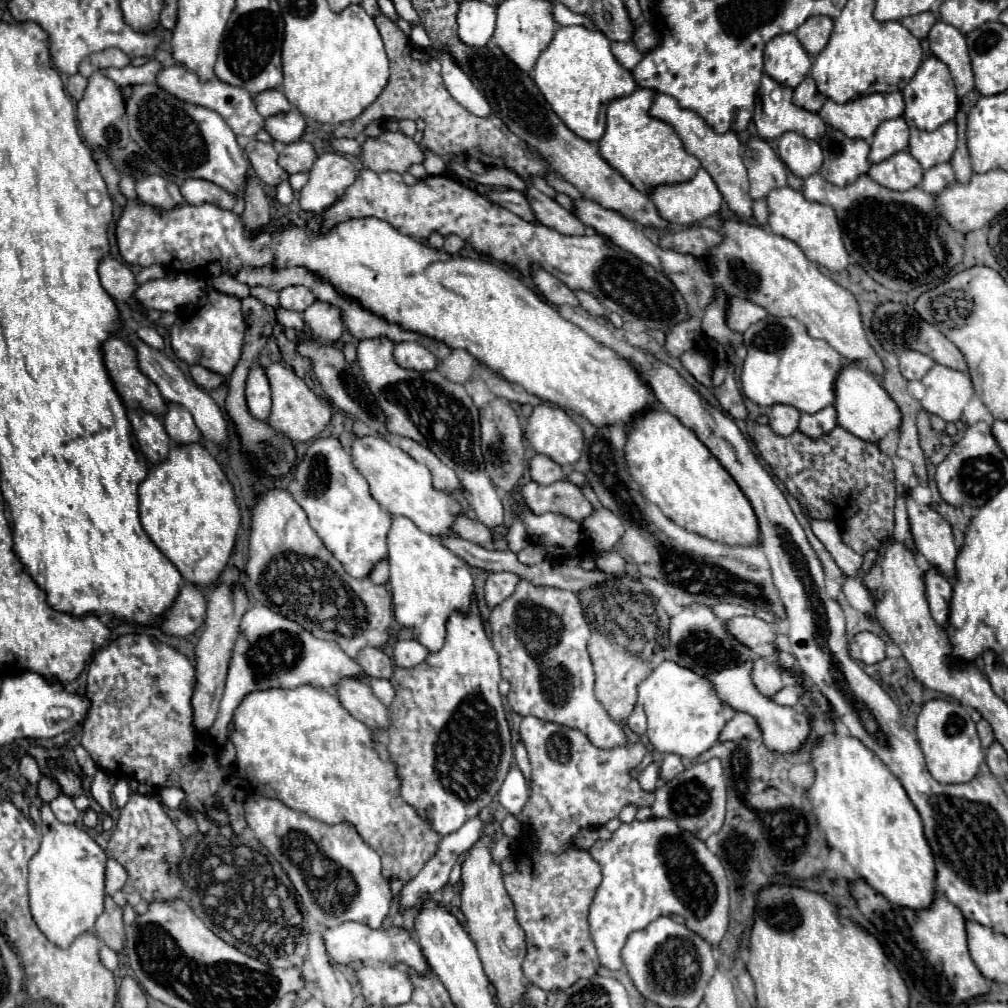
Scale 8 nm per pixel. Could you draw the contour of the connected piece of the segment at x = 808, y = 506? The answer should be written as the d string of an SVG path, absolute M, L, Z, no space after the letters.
M754 424L754 444L760 456L772 466L774 474L786 484L788 492L800 502L810 518L816 520L832 520L840 526L840 538L854 552L864 556L870 550L880 550L884 542L894 540L894 502L896 502L896 486L894 486L894 470L890 456L882 454L876 444L862 442L842 426L836 426L830 434L824 434L818 440L806 438L802 432L794 432L790 436L778 436L770 426Z

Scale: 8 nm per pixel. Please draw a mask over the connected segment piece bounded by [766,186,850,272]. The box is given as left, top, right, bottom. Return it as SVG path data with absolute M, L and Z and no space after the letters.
M790 186L772 190L768 194L766 202L768 202L768 210L770 210L768 224L774 234L780 234L784 238L794 240L812 262L826 266L830 272L846 270L846 266L850 262L848 262L848 254L846 254L844 242L842 242L842 230L838 226L838 218L834 214L834 208L820 204L820 202L806 200L802 192L790 188Z

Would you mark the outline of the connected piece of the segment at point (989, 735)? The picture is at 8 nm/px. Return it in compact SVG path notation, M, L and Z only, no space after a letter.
M980 720L980 722L978 722L978 736L980 736L980 740L982 740L982 748L984 748L984 750L988 750L990 744L996 740L996 738L994 738L994 732L992 732L992 726L990 726L986 720Z

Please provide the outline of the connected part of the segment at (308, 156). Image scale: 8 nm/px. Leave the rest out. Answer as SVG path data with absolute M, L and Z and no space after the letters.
M298 140L292 144L284 144L280 146L280 154L278 154L278 164L288 172L308 172L310 166L314 164L316 152L312 148L310 142L306 140Z

